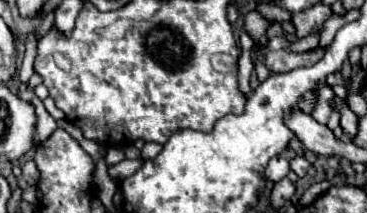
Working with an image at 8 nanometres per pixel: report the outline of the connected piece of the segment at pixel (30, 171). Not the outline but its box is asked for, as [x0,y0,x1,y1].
[23,160,39,184]

